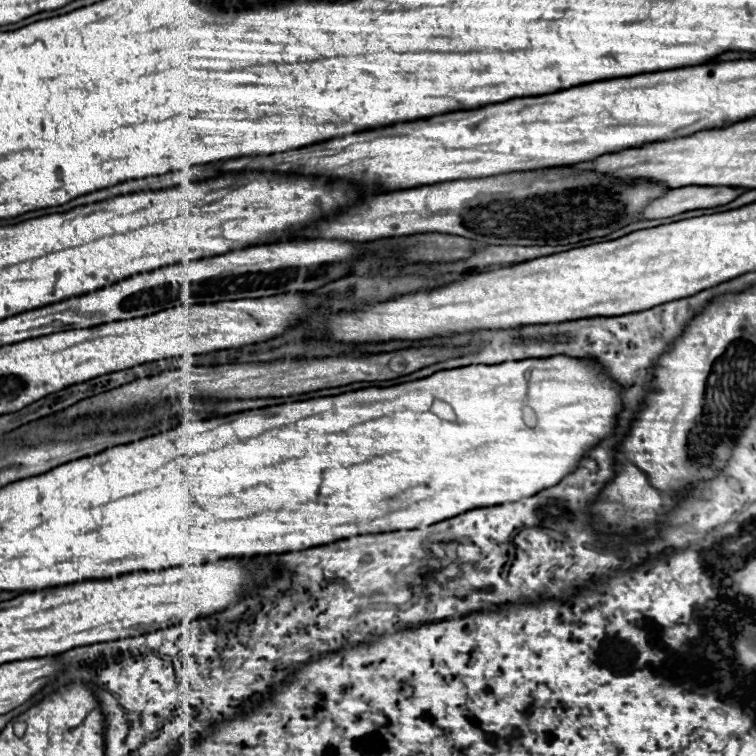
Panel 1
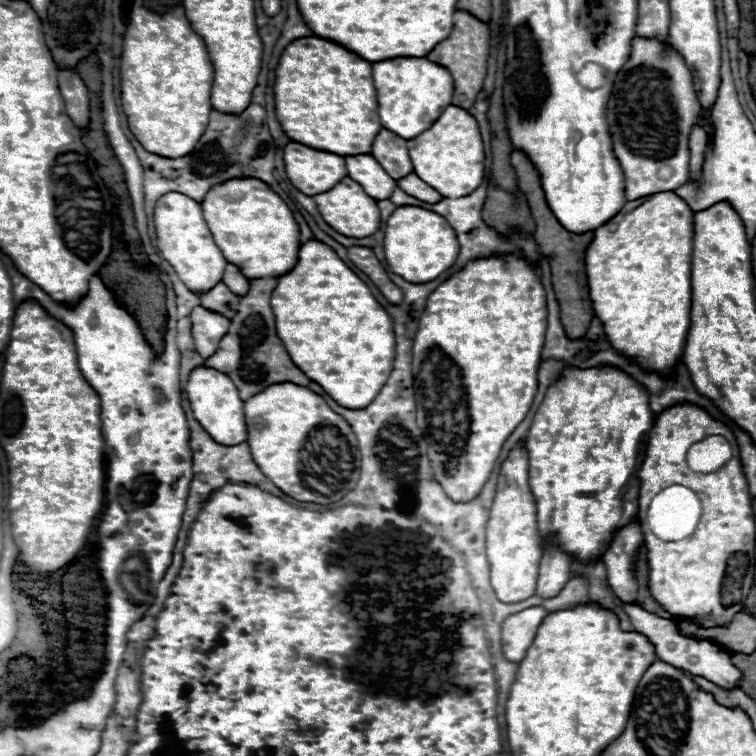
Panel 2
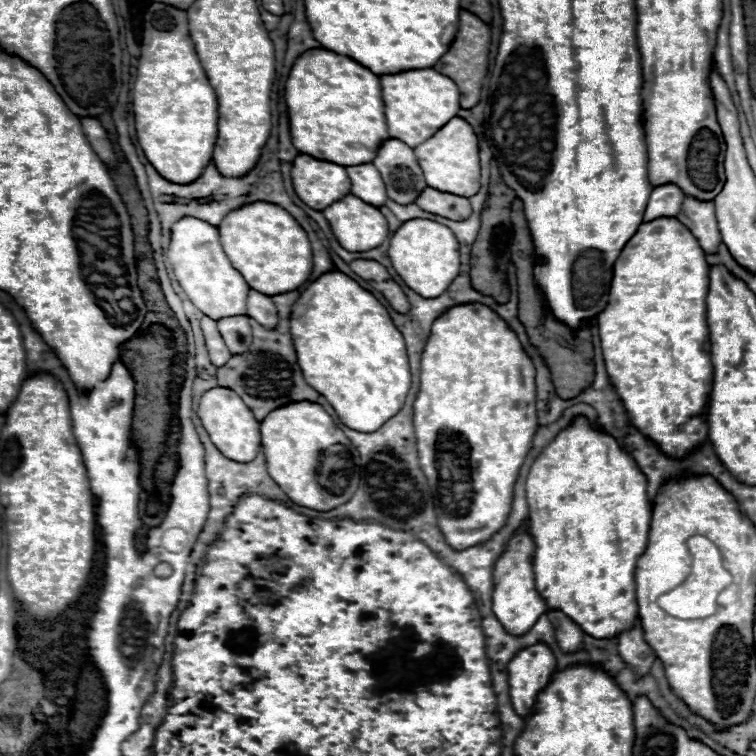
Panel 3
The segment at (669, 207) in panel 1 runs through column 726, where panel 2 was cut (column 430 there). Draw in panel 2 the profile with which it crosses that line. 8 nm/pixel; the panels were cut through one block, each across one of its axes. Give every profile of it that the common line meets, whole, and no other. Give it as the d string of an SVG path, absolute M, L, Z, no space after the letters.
M410 172L410 174L404 176L404 178L400 178L400 180L398 180L398 188L404 190L406 194L410 194L410 196L422 200L422 202L434 204L434 202L440 202L440 200L442 200L442 196L440 196L432 186L424 184L424 180L420 180L414 172Z

